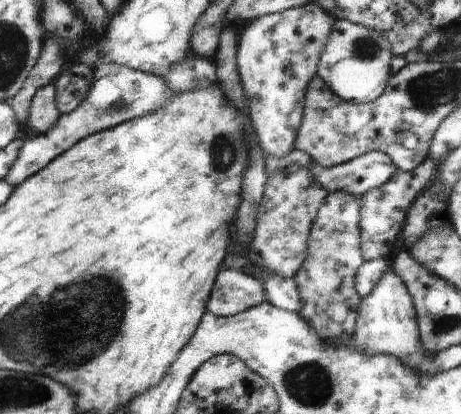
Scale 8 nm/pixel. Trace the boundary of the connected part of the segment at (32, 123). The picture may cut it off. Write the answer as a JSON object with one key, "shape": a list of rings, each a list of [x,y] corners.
{"shape":[[[54,82],[40,87],[32,99],[28,119],[23,123],[27,136],[47,133],[62,116],[56,103],[56,87]]]}

